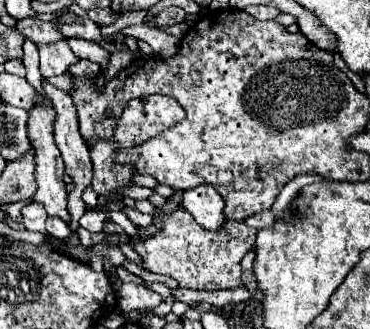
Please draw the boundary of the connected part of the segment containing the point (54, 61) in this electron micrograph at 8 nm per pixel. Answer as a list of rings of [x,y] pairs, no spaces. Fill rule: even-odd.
[[[66,38],[58,42],[38,44],[38,50],[40,50],[40,72],[46,78],[66,74],[72,64],[80,62],[80,58],[70,50]]]

